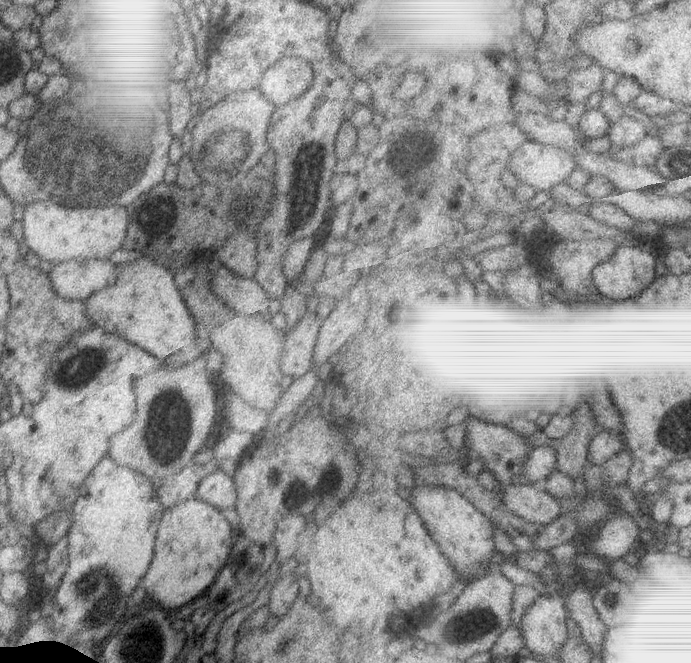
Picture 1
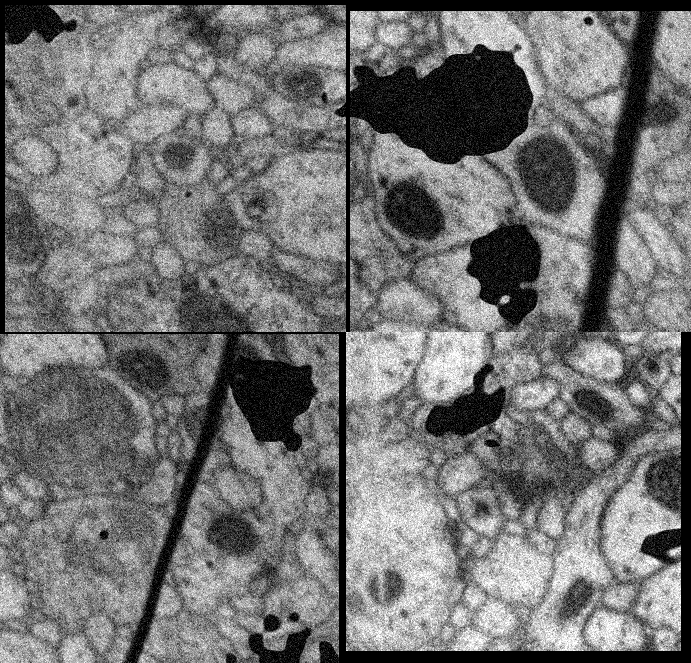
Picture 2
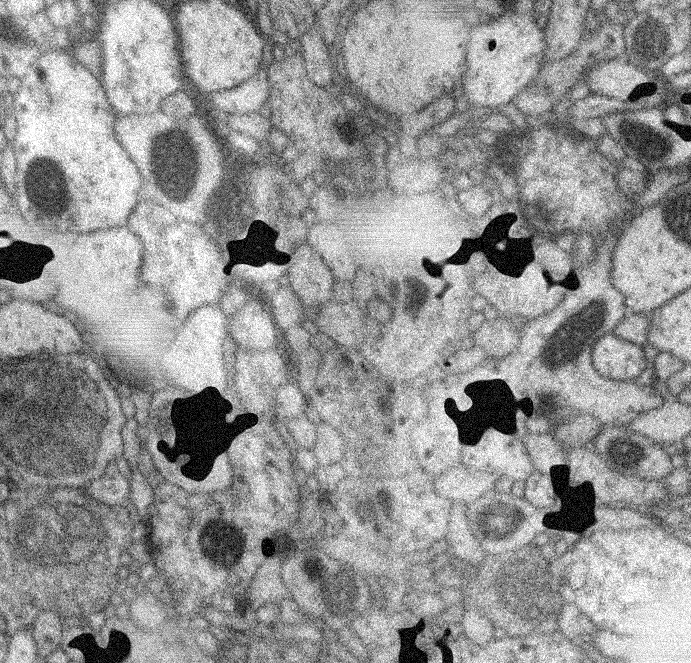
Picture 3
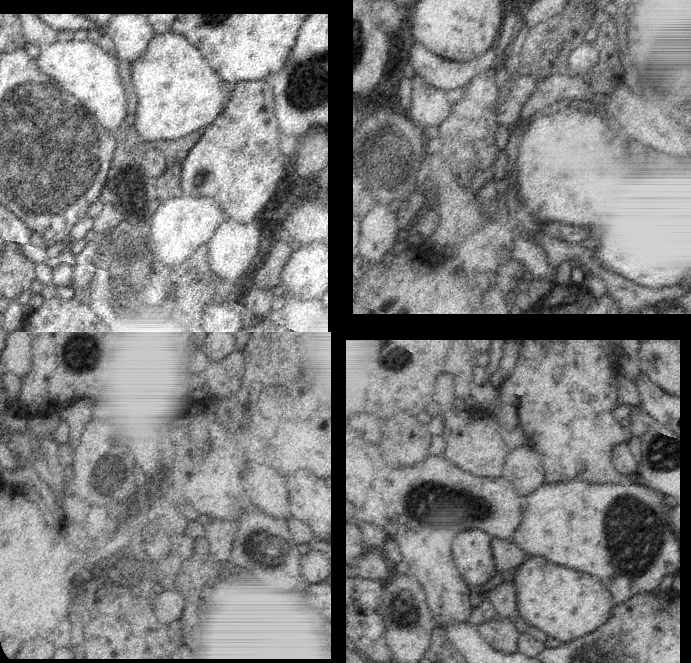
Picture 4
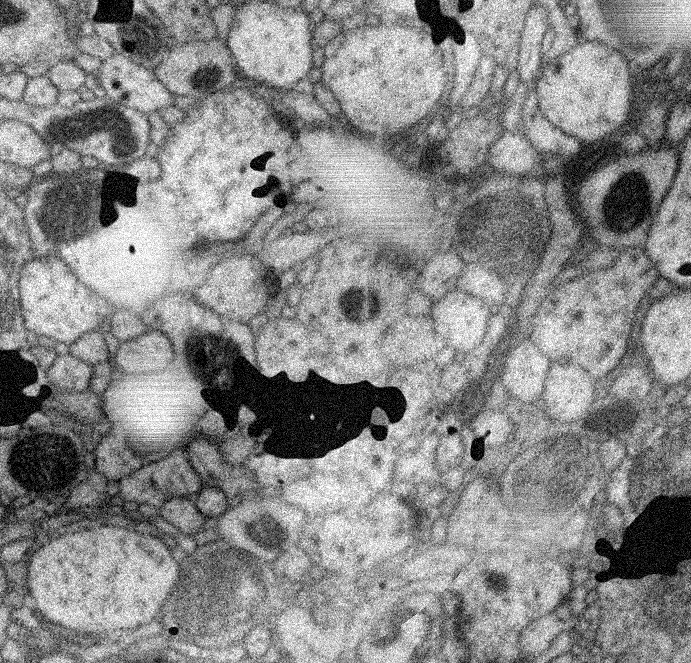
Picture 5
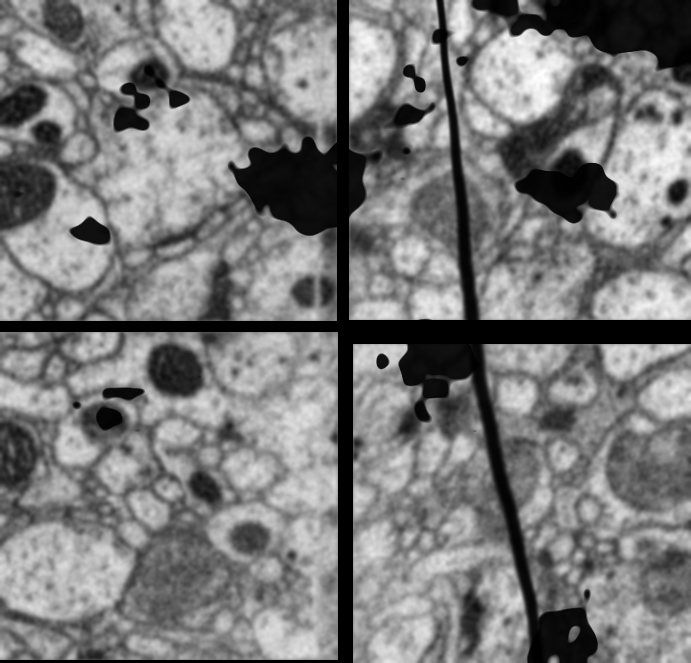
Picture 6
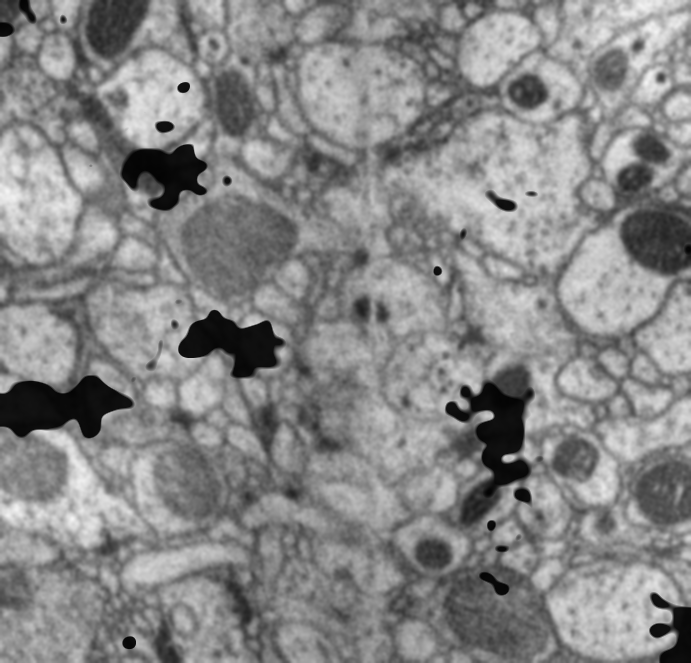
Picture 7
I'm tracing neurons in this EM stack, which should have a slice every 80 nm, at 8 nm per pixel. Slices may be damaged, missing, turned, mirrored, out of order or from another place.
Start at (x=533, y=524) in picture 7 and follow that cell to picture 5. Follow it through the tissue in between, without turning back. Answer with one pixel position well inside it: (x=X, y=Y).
(x=171, y=476)

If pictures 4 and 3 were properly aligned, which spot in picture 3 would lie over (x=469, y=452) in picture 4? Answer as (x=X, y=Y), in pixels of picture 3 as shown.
(x=533, y=296)

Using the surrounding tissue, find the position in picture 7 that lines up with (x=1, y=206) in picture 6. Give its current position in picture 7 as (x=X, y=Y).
(x=675, y=251)

